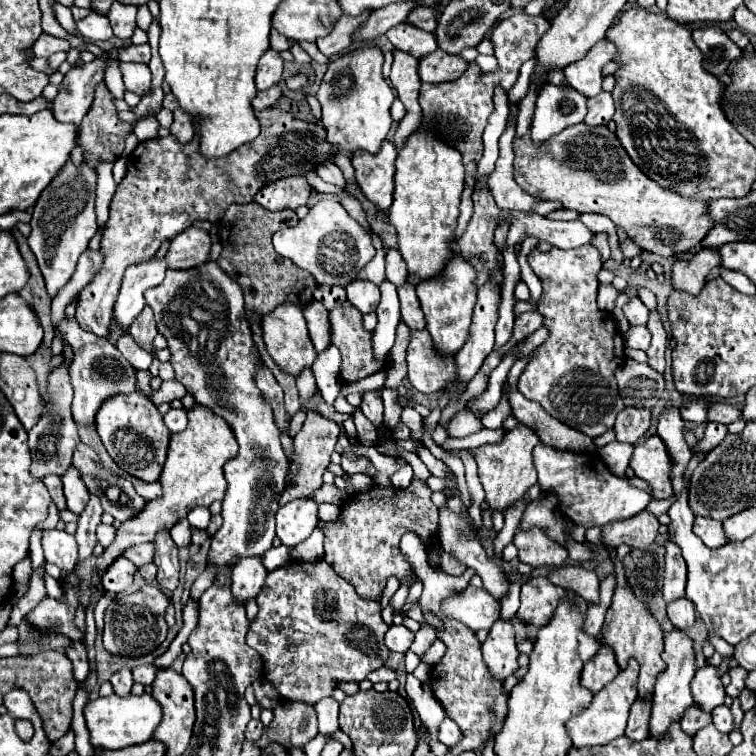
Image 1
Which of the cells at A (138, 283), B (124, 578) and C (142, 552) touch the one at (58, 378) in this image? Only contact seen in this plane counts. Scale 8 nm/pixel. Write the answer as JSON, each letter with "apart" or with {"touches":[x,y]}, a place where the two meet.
{"A":"apart","B":"apart","C":"apart"}

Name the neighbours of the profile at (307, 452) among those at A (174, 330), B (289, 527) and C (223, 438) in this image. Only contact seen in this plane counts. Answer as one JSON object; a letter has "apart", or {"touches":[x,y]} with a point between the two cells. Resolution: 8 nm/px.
{"A":{"touches":[286,480]},"B":{"touches":[295,499]},"C":"apart"}

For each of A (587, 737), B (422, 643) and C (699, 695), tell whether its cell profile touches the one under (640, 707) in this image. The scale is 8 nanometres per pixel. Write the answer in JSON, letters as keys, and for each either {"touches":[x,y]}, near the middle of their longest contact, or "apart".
{"A":{"touches":[628,716]},"B":"apart","C":"apart"}

